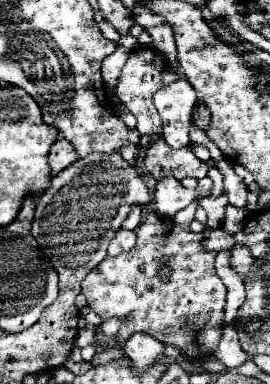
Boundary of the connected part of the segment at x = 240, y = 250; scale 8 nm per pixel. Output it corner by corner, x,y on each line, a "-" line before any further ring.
236,243
232,247
232,267
236,269
238,275
242,275
242,281
246,281
248,273
252,271
252,263
254,263
254,257
252,257
250,249
242,243

